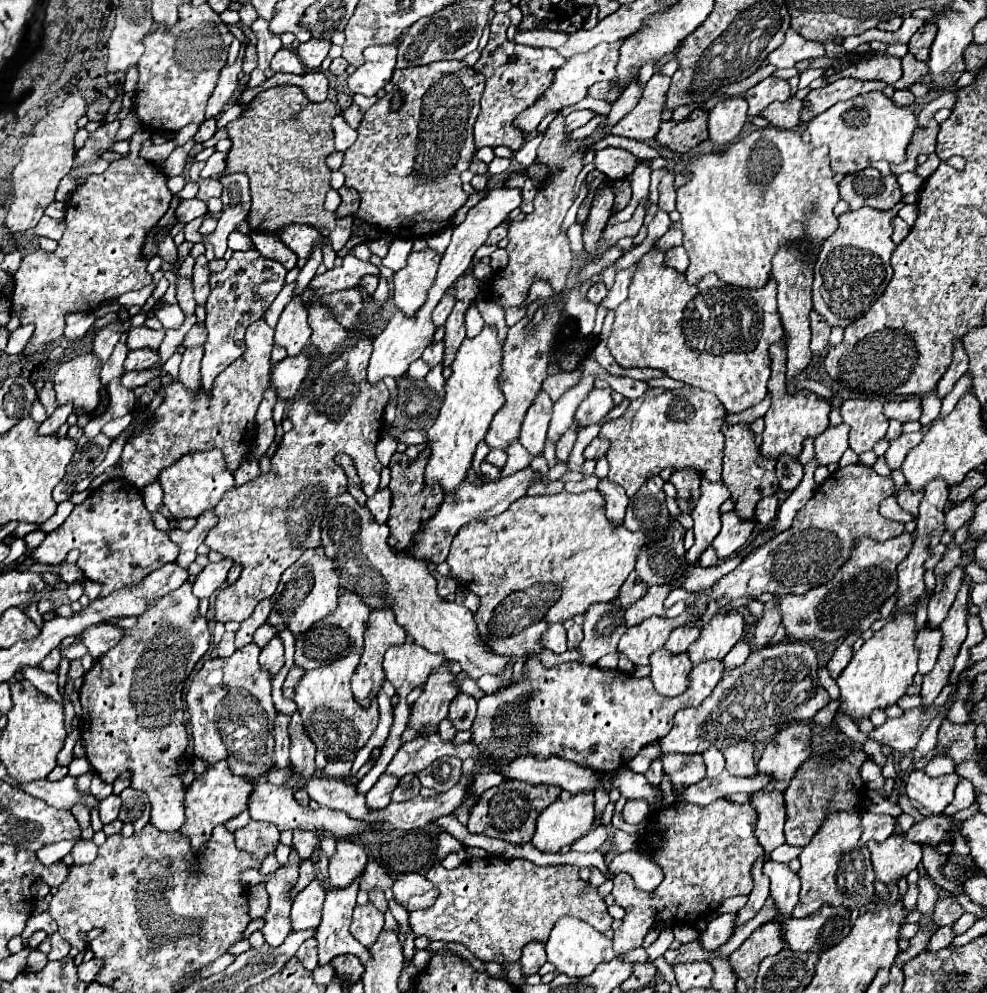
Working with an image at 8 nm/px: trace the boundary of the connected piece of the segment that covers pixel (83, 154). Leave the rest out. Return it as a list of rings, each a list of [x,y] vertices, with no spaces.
[[[112,121],[112,123],[104,123],[100,125],[86,141],[86,145],[82,149],[76,151],[76,157],[74,157],[74,169],[78,165],[84,165],[84,163],[90,163],[94,159],[98,159],[102,151],[110,149],[114,143],[116,143],[116,133],[118,133],[118,127],[120,127],[120,121]]]

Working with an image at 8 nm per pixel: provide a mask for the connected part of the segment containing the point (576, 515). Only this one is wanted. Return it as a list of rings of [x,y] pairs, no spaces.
[[[562,491],[558,495],[542,495],[542,497],[530,497],[530,495],[524,495],[520,499],[516,499],[504,513],[496,515],[496,517],[488,517],[488,519],[482,519],[482,521],[472,521],[472,523],[466,523],[454,537],[452,541],[452,547],[450,547],[450,555],[448,555],[448,565],[450,565],[450,575],[456,577],[462,585],[466,585],[468,591],[472,591],[474,595],[480,597],[480,605],[478,605],[478,611],[474,613],[474,621],[478,625],[478,635],[482,639],[482,643],[488,647],[488,649],[494,649],[496,655],[508,655],[508,663],[506,663],[506,669],[502,673],[498,673],[496,677],[498,679],[510,679],[512,677],[512,671],[514,671],[514,665],[520,661],[520,659],[526,659],[530,657],[530,653],[542,653],[544,651],[544,645],[542,645],[542,633],[546,631],[546,627],[554,625],[554,623],[564,623],[566,619],[572,619],[574,615],[584,615],[588,611],[590,605],[594,603],[606,603],[606,601],[612,601],[618,597],[618,589],[622,587],[622,583],[626,581],[626,577],[632,573],[634,569],[634,563],[636,563],[636,555],[640,551],[642,545],[646,545],[648,541],[652,541],[656,537],[646,537],[644,533],[630,533],[624,525],[622,527],[614,527],[608,523],[605,515],[605,501],[603,496],[598,491],[584,491],[584,493],[568,493],[568,491]]]

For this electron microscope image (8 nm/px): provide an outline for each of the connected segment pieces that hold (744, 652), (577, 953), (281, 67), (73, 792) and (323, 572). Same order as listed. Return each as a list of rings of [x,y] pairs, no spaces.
[[[740,641],[726,657],[724,657],[724,673],[740,667],[750,655],[750,643],[748,641]]]
[[[564,917],[554,925],[554,929],[550,931],[550,939],[546,943],[546,953],[548,953],[548,961],[554,963],[560,973],[572,977],[590,975],[590,971],[594,971],[600,963],[616,957],[612,949],[612,941],[606,935],[594,931],[588,923],[582,923],[580,919],[574,917]]]
[[[280,49],[274,57],[272,57],[272,63],[270,63],[270,69],[274,73],[304,73],[304,67],[300,63],[300,59],[288,51],[288,49]]]
[[[66,775],[64,779],[52,783],[48,779],[38,779],[34,783],[26,783],[26,787],[20,787],[24,789],[28,795],[36,797],[36,799],[42,799],[46,801],[48,805],[56,807],[56,809],[72,809],[74,805],[82,803],[86,807],[98,807],[98,799],[92,795],[92,793],[82,793],[76,789],[76,777],[72,775]]]
[[[308,549],[300,555],[300,559],[284,571],[276,593],[270,597],[272,611],[268,617],[268,625],[276,627],[276,631],[290,629],[294,637],[306,633],[316,621],[324,615],[332,613],[338,607],[338,575],[334,571],[332,561],[324,555],[324,549]]]

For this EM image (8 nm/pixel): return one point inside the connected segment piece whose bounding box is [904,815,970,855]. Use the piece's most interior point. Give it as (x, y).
(934, 829)

